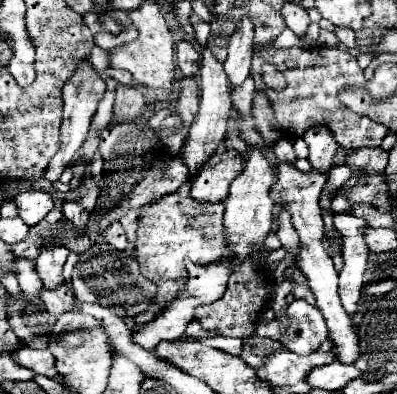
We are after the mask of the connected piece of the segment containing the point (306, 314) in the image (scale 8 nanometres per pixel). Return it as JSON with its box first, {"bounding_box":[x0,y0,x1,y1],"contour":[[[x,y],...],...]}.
{"bounding_box":[279,299,327,355],"contour":[[[295,299],[289,309],[291,325],[285,335],[279,337],[281,345],[293,353],[309,355],[321,347],[327,339],[327,325],[321,311],[303,299]]]}

